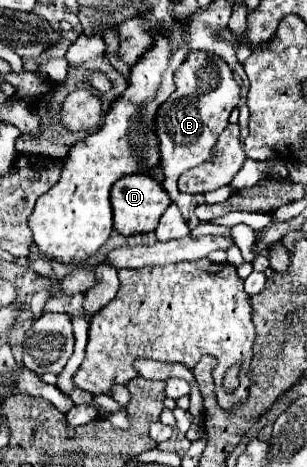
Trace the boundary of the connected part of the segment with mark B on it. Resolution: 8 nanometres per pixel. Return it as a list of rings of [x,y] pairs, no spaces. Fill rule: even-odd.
[[[190,51],[174,79],[176,91],[168,97],[168,101],[162,103],[156,113],[156,135],[166,175],[164,189],[172,201],[180,197],[178,177],[208,159],[212,143],[216,143],[220,131],[224,131],[230,111],[240,101],[240,85],[236,83],[232,69],[218,55],[208,55],[206,51]]]

